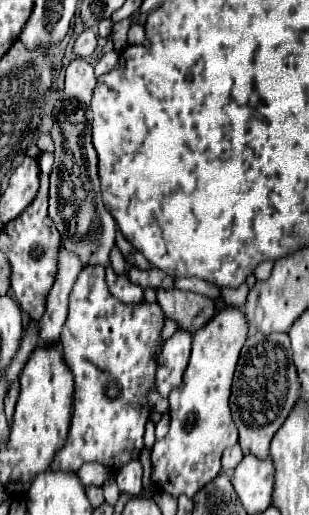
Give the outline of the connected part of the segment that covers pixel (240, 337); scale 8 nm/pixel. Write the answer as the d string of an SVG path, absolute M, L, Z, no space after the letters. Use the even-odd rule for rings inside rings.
M228 306L194 334L192 356L182 384L170 392L170 430L162 440L156 440L152 450L152 482L160 492L174 498L180 494L192 498L218 476L222 452L238 440L228 400L246 332L248 324L242 310Z

